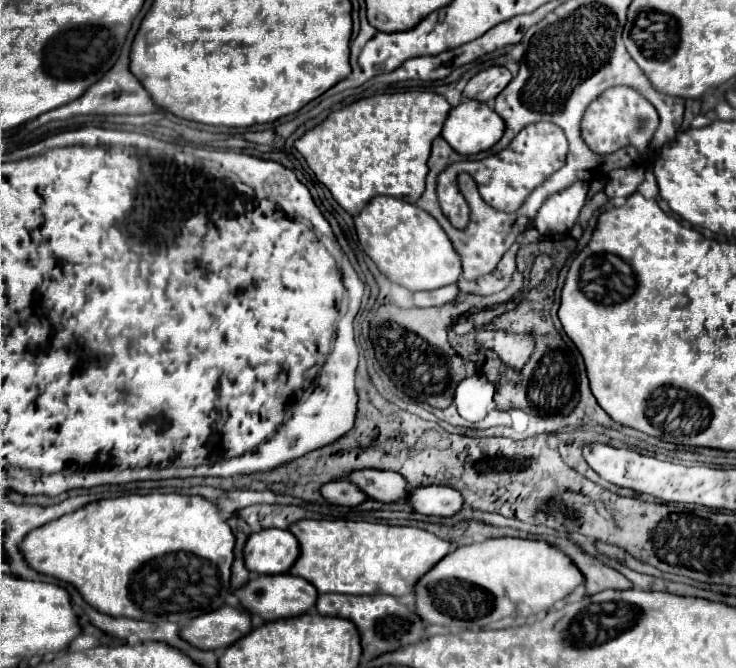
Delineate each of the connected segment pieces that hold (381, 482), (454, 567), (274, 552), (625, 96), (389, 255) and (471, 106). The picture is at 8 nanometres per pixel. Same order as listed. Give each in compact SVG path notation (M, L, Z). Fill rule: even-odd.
M357 470L357 472L351 472L349 480L357 482L357 486L361 486L361 490L369 494L369 498L379 502L399 502L409 496L407 480L397 472Z
M493 538L479 544L459 546L441 558L425 576L415 584L415 614L425 624L439 624L447 628L481 630L491 622L507 616L531 616L537 612L551 610L557 602L563 602L577 586L583 584L583 574L577 566L555 546L543 540L523 540L523 538Z
M261 530L247 538L243 556L249 572L281 574L299 558L299 544L289 530Z
M613 86L587 106L585 116L581 120L581 136L585 144L597 154L611 154L625 146L635 146L639 152L645 152L649 138L653 138L657 126L657 110L645 96L641 96L631 86Z
M377 196L359 216L355 216L355 228L365 254L371 256L377 268L391 282L405 286L411 292L435 290L457 282L461 276L461 258L449 236L441 224L437 224L437 220L417 204L391 196Z
M463 100L449 112L441 136L463 156L479 154L495 146L505 132L503 118L483 102Z

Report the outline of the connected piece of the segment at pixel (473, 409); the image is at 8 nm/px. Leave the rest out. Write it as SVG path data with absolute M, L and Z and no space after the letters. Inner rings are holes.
M473 374L457 386L455 406L465 420L475 422L473 416L483 420L489 414L489 410L495 406L493 394L495 386L483 374Z

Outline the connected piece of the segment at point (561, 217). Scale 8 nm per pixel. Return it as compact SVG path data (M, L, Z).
M575 182L563 192L551 194L543 202L543 206L539 208L533 220L533 226L539 230L539 234L551 236L571 230L585 204L587 190L589 190L587 182Z

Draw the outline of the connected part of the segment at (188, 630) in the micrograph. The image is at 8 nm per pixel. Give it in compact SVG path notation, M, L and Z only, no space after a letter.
M223 606L187 622L179 636L199 650L221 650L249 634L251 616L233 606Z

